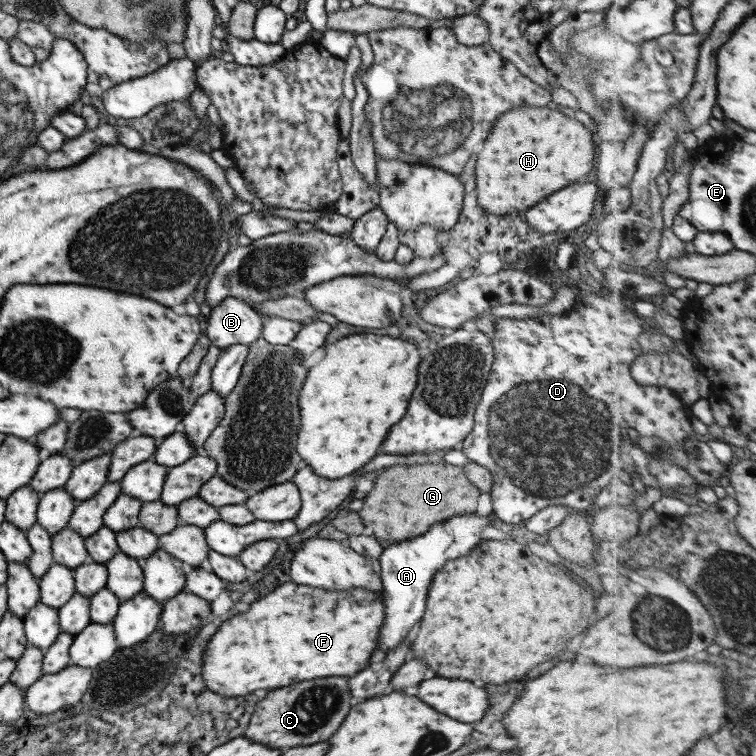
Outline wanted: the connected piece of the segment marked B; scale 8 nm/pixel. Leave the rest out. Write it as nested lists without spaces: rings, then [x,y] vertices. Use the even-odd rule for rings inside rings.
[[[231,297],[224,298],[219,301],[219,304],[213,306],[209,317],[205,318],[204,322],[206,324],[205,336],[219,350],[231,344],[251,344],[260,337],[262,329],[262,317],[251,308],[250,304]]]

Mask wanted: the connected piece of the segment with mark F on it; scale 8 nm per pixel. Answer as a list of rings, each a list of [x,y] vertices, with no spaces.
[[[285,582],[275,586],[267,596],[258,597],[249,610],[221,623],[205,645],[201,657],[201,678],[205,688],[215,694],[233,698],[245,696],[253,690],[273,690],[289,686],[301,680],[347,676],[367,664],[371,650],[377,644],[377,632],[383,618],[382,594],[369,593],[364,589],[327,592],[307,585]]]

